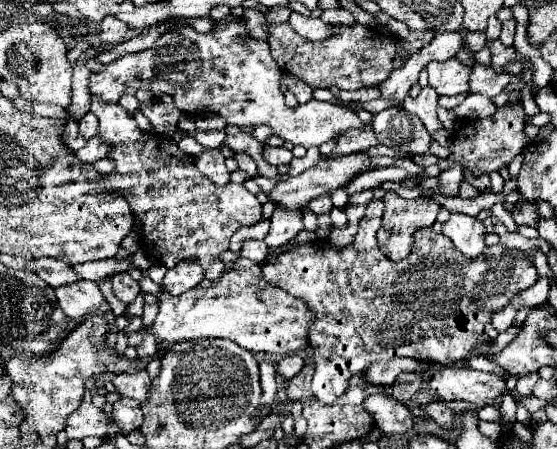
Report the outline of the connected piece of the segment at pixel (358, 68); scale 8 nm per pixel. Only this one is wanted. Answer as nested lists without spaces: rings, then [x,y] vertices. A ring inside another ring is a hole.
[[[289,23],[279,25],[265,25],[269,31],[267,43],[271,47],[271,55],[285,73],[295,73],[313,89],[329,89],[339,87],[345,91],[355,91],[363,87],[377,87],[385,83],[393,69],[401,69],[407,59],[417,53],[421,47],[431,43],[435,37],[433,31],[411,31],[407,39],[397,39],[391,33],[381,33],[369,29],[365,25],[335,27],[333,37],[325,41],[307,41]],[[405,55],[405,57],[403,57]]]

